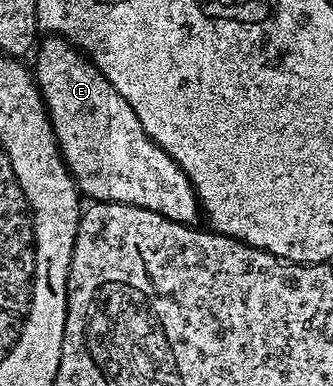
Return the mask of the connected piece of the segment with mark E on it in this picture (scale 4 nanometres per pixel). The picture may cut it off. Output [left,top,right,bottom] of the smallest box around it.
[32,36,200,225]

